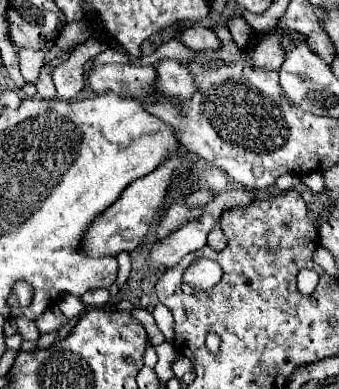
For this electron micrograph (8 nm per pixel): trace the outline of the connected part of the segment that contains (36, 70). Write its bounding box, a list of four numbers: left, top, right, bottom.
[16,37,54,83]

